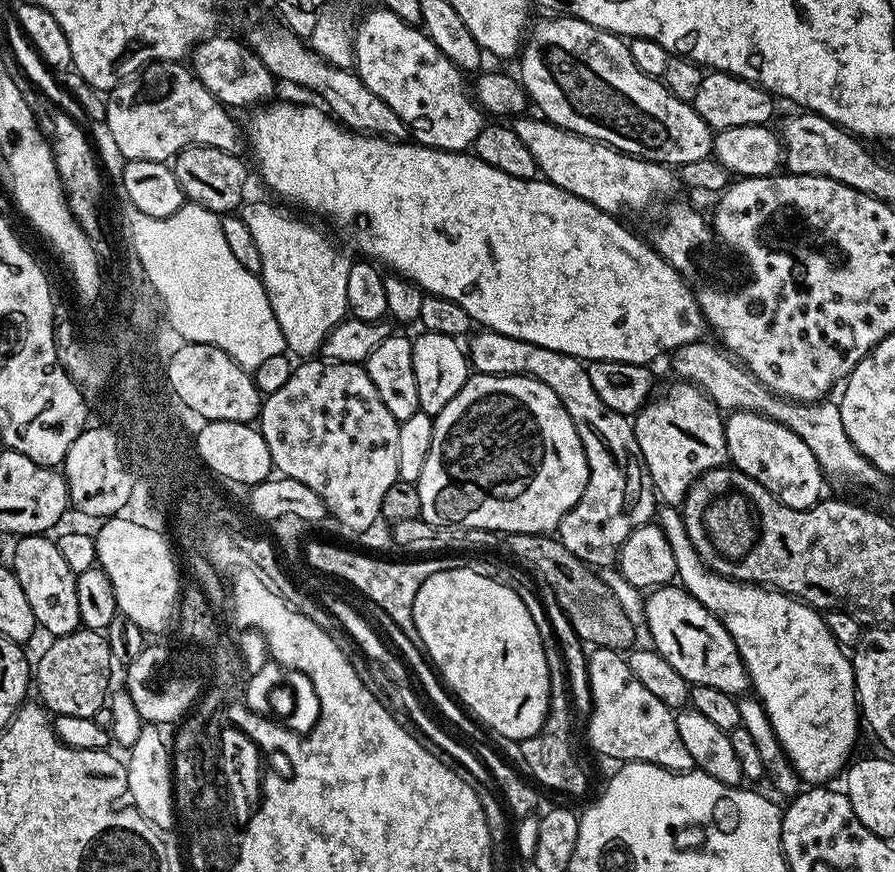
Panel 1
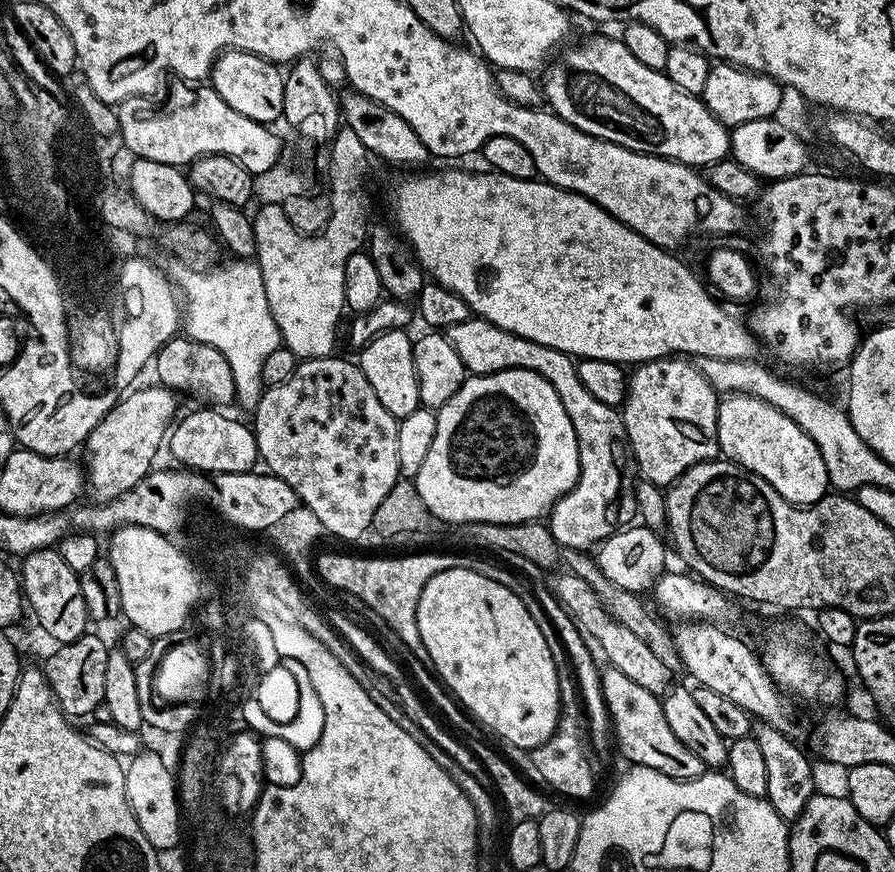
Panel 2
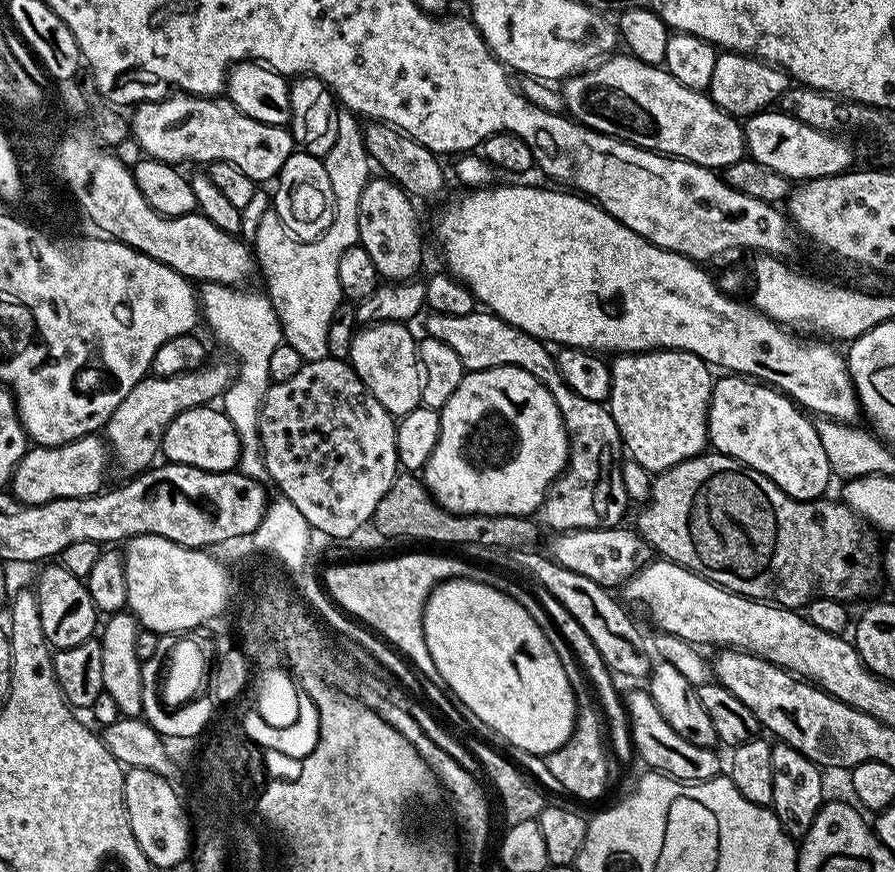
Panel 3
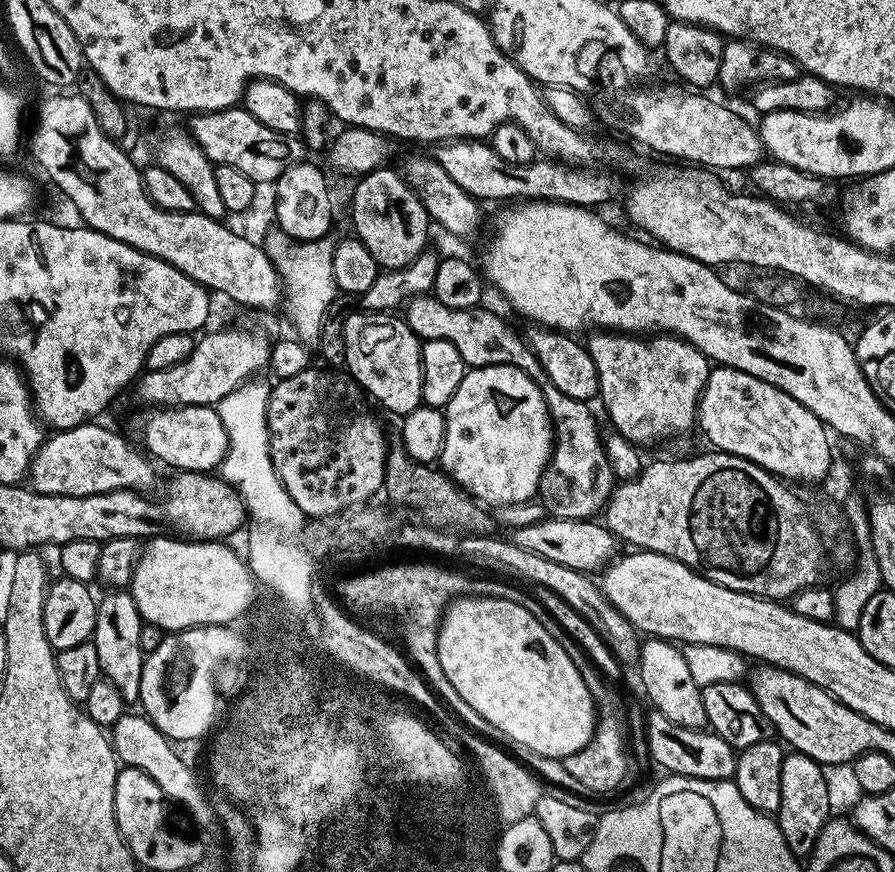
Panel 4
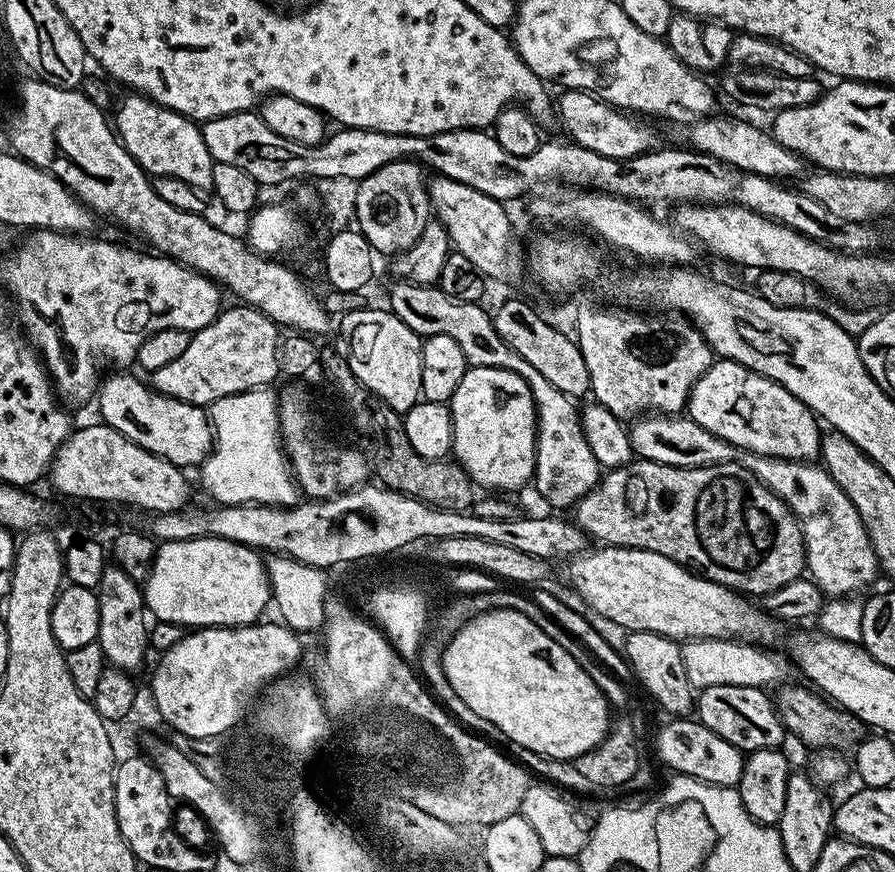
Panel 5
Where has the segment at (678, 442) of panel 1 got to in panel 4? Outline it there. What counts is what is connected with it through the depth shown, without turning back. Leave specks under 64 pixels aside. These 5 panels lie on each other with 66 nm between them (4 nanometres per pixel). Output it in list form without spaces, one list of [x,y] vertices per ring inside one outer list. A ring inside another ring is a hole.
[[[596,330],[586,340],[590,358],[598,366],[600,379],[599,403],[604,403],[608,416],[612,419],[611,427],[620,432],[634,445],[645,446],[660,440],[663,436],[676,436],[679,432],[688,432],[698,420],[700,396],[708,381],[710,361],[689,340],[682,340],[671,334],[652,334],[645,338],[640,334],[625,334]]]

